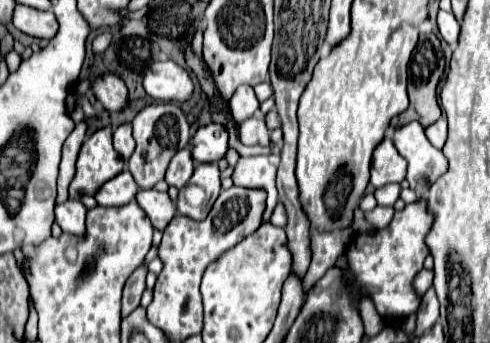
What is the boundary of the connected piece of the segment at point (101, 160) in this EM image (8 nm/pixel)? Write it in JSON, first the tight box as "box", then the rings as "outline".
{"box":[70,128,124,198],"outline":[[[100,128],[96,130],[84,144],[82,144],[82,150],[80,150],[80,156],[78,156],[78,162],[76,162],[76,176],[70,184],[70,198],[80,198],[82,194],[90,194],[94,196],[96,190],[108,182],[110,178],[114,178],[116,174],[120,174],[124,170],[124,160],[122,156],[114,150],[112,146],[112,128]]]}

